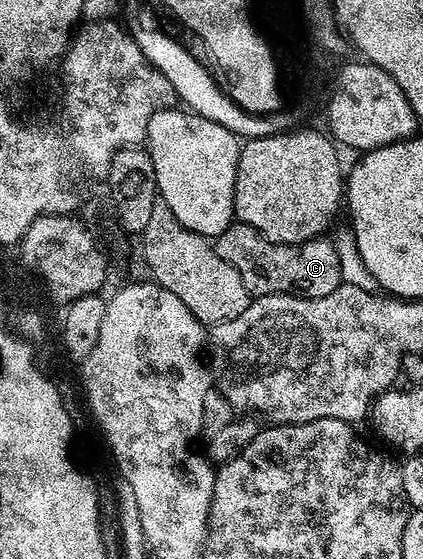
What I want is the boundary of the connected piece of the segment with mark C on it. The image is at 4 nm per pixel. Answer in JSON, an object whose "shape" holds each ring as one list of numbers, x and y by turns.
{"shape":[[234,222,212,241,212,246,223,262,239,270,239,278,243,278,243,286,247,286,253,298,282,294,319,298,331,294,343,282,337,245,329,238,308,240,302,244,276,244,263,238,263,234,251,226]]}

